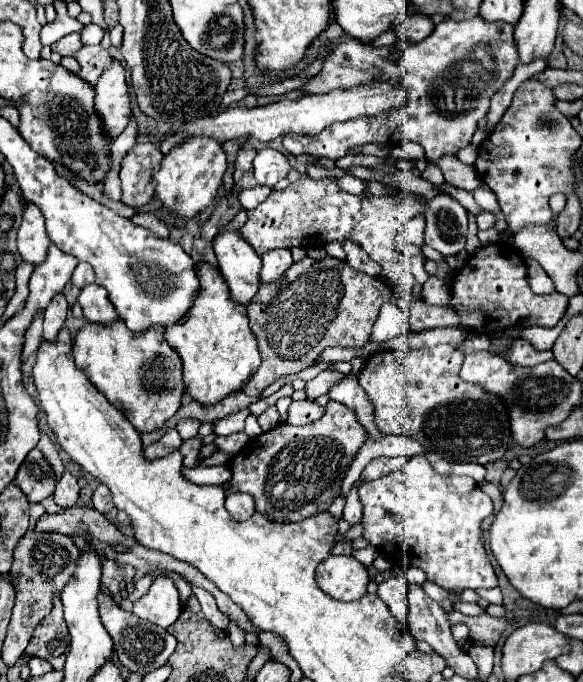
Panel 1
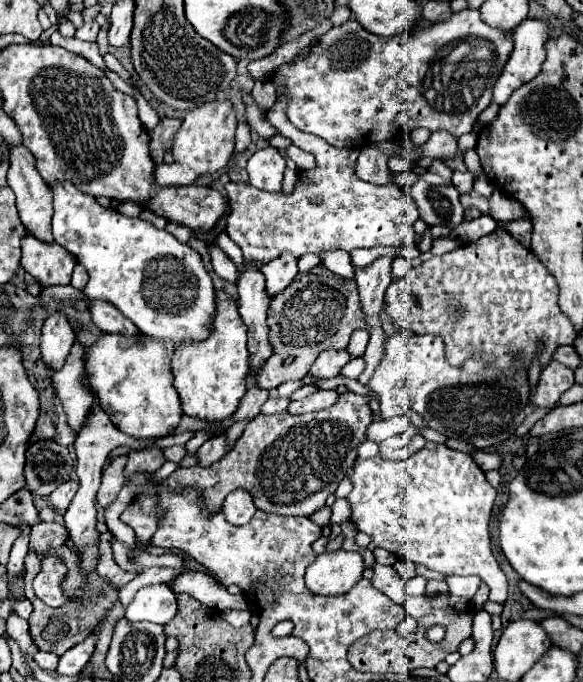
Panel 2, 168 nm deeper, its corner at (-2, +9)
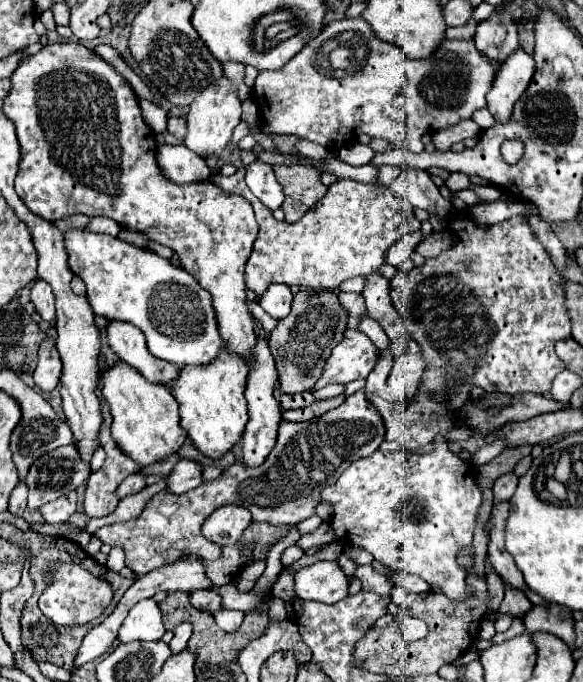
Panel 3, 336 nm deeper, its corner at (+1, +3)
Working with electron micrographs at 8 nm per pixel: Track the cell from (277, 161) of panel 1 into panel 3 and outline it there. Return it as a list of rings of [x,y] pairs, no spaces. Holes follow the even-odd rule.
[[[254,161],[252,165],[248,165],[246,167],[246,185],[270,211],[276,211],[284,201],[282,187],[276,181],[272,165],[266,165],[260,161]]]

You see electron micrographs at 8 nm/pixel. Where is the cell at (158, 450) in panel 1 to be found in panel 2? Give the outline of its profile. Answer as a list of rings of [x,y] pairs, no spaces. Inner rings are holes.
[[[141,449],[141,451],[131,451],[127,455],[127,465],[125,465],[125,477],[131,475],[133,471],[157,471],[165,463],[163,449]]]

